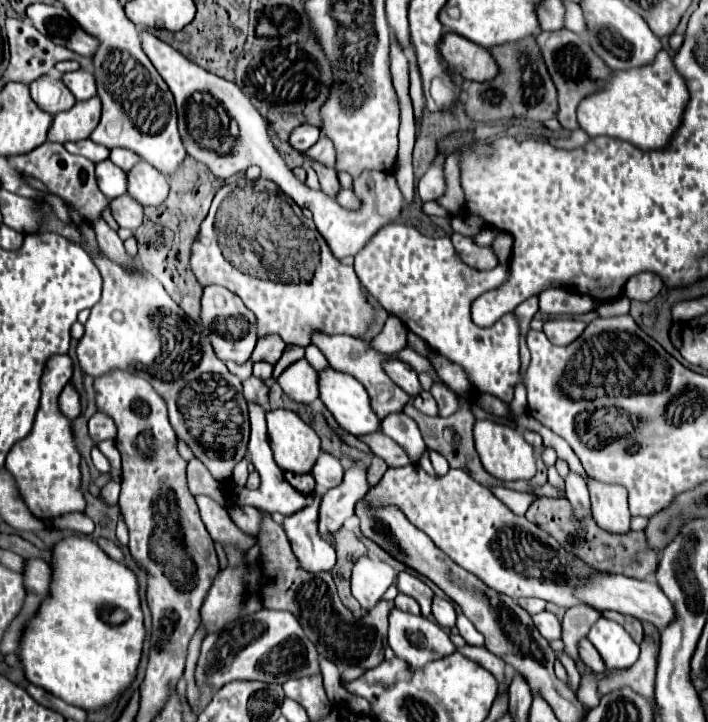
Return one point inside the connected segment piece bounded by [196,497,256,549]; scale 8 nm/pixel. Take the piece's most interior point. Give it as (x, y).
(219, 525)

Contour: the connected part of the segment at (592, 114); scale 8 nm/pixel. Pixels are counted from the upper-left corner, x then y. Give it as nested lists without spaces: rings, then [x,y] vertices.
[[[662,49],[652,65],[614,71],[610,83],[602,91],[588,95],[580,103],[578,123],[590,137],[606,135],[624,139],[642,151],[660,151],[670,145],[674,133],[678,131],[688,101],[690,93],[686,79],[674,67],[668,51]]]

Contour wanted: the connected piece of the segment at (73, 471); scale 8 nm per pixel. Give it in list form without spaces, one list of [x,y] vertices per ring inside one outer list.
[[[54,355],[52,361],[46,363],[40,387],[42,387],[42,399],[40,409],[36,415],[34,429],[28,437],[18,441],[8,457],[6,457],[6,469],[12,473],[18,495],[24,501],[24,505],[32,511],[34,517],[42,521],[52,521],[56,517],[84,511],[86,499],[80,489],[82,475],[80,475],[80,453],[74,439],[72,421],[60,413],[58,397],[64,385],[70,381],[74,371],[74,363],[68,355]]]

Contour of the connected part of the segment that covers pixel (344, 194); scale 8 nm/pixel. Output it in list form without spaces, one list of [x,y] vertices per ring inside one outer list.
[[[340,189],[338,195],[336,195],[336,201],[340,201],[340,205],[344,207],[356,207],[358,205],[358,199],[354,197],[354,191],[352,189]]]

